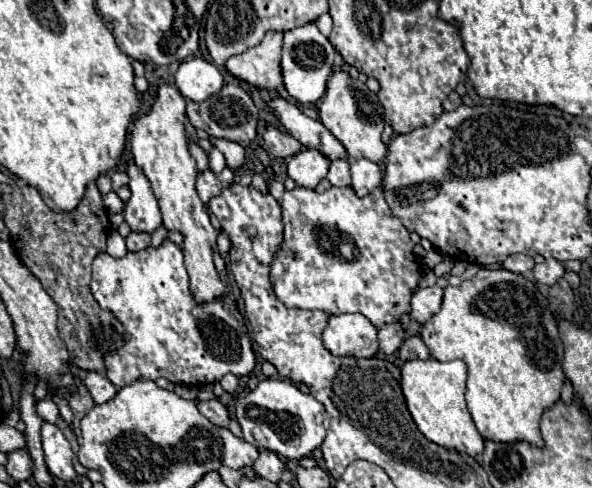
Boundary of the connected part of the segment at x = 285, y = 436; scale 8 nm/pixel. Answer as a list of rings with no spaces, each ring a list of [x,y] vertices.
[[[263,380],[255,390],[237,398],[235,420],[243,428],[243,440],[257,448],[271,450],[289,460],[301,460],[319,448],[327,434],[325,408],[311,394],[303,394],[289,380]]]

